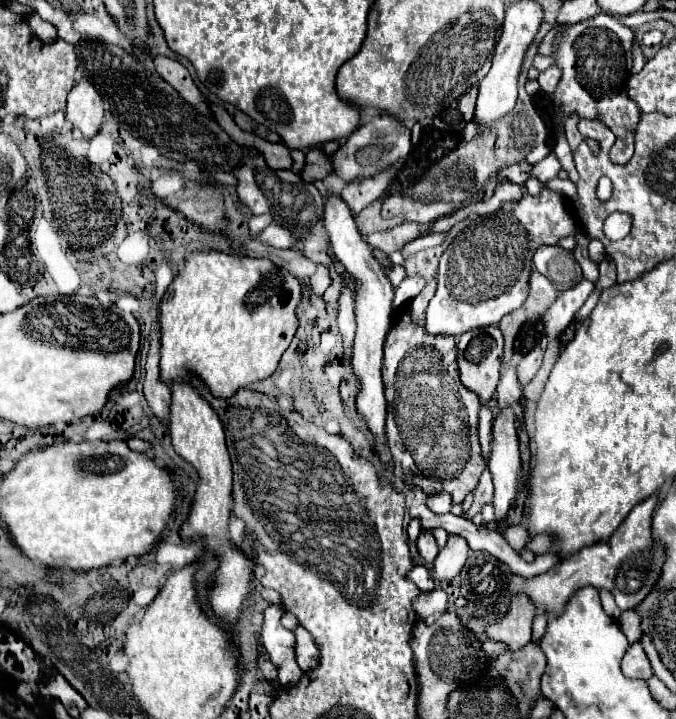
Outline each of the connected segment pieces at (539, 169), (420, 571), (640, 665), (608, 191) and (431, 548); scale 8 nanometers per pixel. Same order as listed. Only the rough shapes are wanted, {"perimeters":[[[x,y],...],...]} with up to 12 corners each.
{"perimeters":[[[554,152],[532,168],[540,182],[558,176],[560,160]],[[414,566],[410,580],[414,580],[424,592],[438,588],[434,578],[424,566]],[[640,642],[628,646],[622,672],[648,680],[648,656]],[[602,176],[598,180],[596,196],[602,202],[612,196],[610,178]],[[422,528],[416,546],[426,562],[438,554],[432,530]]]}

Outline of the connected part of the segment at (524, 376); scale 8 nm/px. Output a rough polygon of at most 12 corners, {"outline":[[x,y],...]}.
{"outline":[[536,346],[520,360],[518,380],[528,384],[542,366],[544,350]]}

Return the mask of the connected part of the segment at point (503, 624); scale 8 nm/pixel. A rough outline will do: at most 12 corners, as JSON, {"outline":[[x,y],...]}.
{"outline":[[524,592],[488,624],[488,638],[510,650],[532,638],[534,604]]}

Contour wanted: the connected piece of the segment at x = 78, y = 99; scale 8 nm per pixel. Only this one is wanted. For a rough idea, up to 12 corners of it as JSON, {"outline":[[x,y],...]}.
{"outline":[[86,78],[70,90],[66,118],[86,138],[100,130],[104,102]]}

